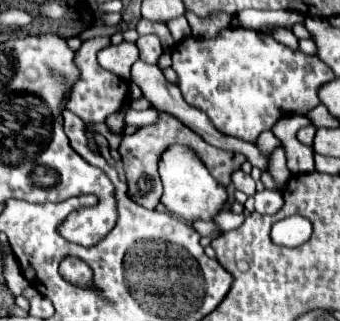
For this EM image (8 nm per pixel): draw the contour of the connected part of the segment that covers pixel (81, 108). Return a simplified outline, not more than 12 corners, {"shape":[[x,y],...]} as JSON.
{"shape":[[109,37],[77,51],[81,81],[67,109],[85,123],[89,149],[99,153],[91,123],[121,111],[129,83],[97,63]]}

